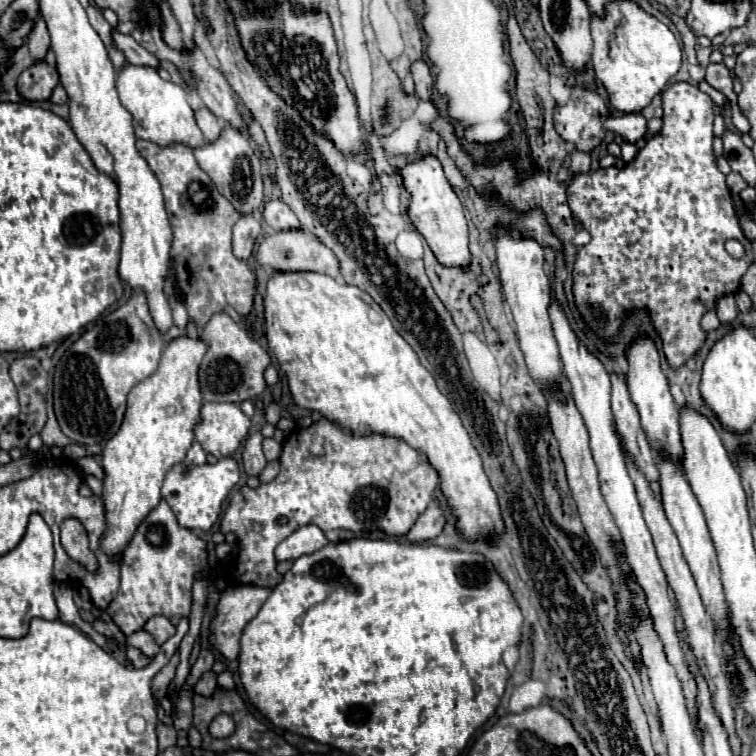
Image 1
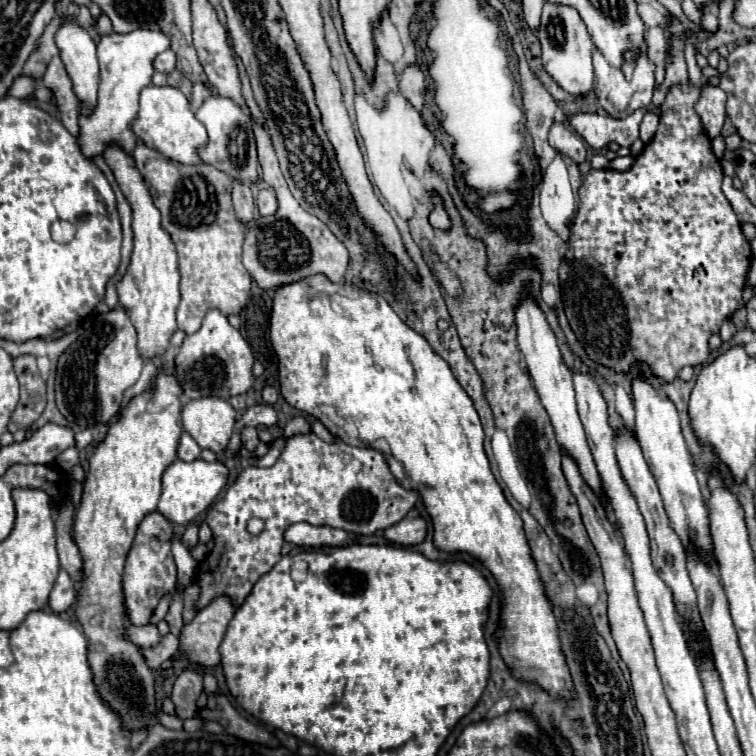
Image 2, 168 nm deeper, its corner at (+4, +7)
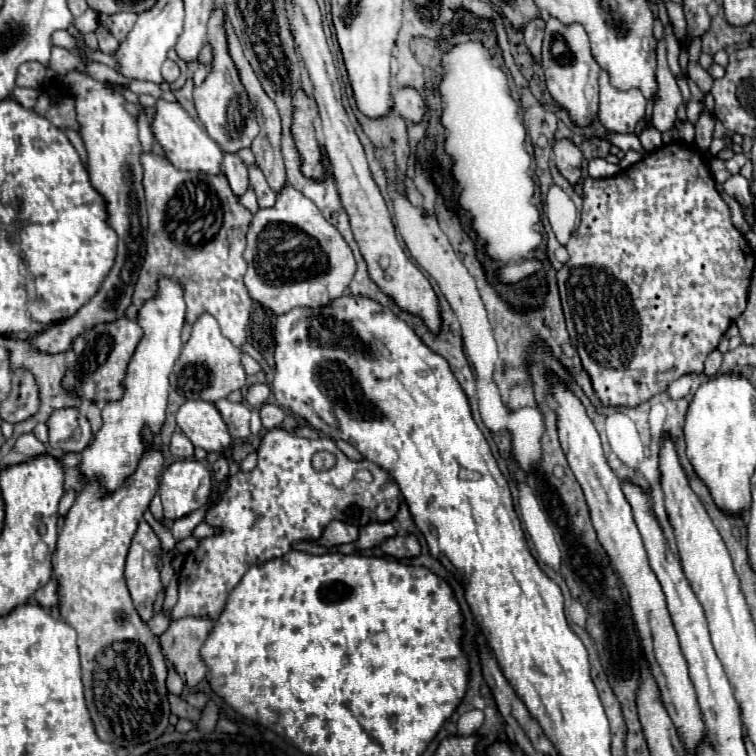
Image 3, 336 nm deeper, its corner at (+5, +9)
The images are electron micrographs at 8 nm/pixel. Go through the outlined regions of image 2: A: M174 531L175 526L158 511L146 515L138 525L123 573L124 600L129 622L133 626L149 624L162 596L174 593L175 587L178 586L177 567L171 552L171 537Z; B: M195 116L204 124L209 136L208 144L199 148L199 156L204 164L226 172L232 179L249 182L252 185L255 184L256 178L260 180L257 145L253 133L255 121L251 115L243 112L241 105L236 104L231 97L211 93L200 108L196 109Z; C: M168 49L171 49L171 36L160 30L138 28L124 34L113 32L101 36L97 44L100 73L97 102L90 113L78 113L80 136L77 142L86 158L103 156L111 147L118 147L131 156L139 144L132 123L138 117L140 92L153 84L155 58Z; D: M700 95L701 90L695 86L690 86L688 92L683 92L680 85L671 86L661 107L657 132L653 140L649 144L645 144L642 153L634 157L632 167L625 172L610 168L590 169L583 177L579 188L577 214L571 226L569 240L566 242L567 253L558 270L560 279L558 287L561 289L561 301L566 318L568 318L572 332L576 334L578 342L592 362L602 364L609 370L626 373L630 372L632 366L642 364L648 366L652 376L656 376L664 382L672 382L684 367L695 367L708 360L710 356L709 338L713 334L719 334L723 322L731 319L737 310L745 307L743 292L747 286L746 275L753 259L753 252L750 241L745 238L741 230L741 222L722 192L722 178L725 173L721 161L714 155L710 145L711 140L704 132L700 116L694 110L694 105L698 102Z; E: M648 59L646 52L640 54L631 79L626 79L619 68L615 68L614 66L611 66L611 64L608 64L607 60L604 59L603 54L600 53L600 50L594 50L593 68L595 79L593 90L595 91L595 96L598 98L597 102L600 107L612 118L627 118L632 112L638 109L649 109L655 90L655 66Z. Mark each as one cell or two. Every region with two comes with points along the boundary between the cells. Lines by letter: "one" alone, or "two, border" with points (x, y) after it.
A: one
B: one
C: one
D: one
E: one

